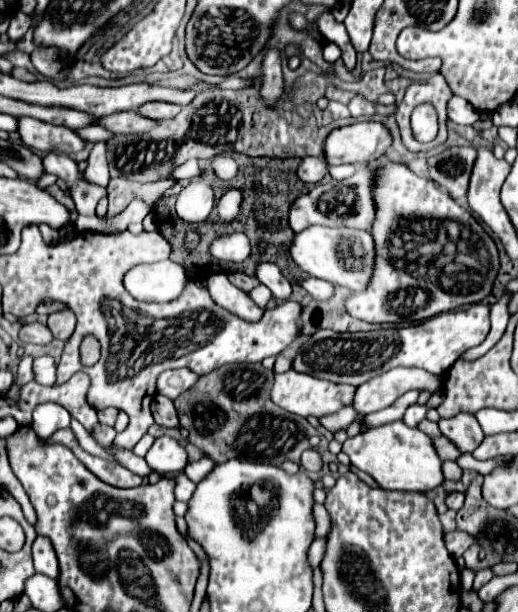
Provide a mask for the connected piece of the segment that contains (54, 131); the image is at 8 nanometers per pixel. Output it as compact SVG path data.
M33 117L19 119L19 133L23 145L35 151L59 151L59 153L79 153L87 147L87 141L69 127L49 125Z

